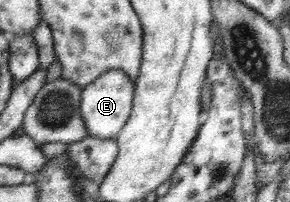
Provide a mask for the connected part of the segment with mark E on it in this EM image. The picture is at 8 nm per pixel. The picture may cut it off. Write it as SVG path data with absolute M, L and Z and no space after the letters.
M107 70L87 84L81 92L81 116L87 126L87 135L94 138L113 138L129 119L133 107L135 84L123 70Z

